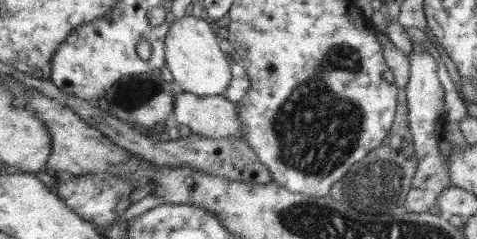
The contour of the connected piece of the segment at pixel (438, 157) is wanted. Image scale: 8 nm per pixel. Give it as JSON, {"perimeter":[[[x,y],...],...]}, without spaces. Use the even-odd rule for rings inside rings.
{"perimeter":[[[412,41],[412,49],[410,49],[407,59],[409,63],[409,76],[404,87],[405,100],[407,103],[407,126],[411,133],[413,152],[417,161],[417,166],[414,175],[412,176],[411,184],[409,185],[410,190],[408,191],[400,210],[410,213],[428,212],[439,214],[439,211],[437,211],[436,196],[440,195],[440,191],[444,191],[446,187],[452,187],[449,182],[449,177],[447,176],[447,163],[445,163],[446,156],[440,154],[440,151],[438,150],[438,142],[433,134],[434,123],[439,117],[442,118],[443,115],[444,102],[442,97],[444,97],[444,90],[437,78],[434,59],[424,50],[424,48],[421,47],[420,44]]]}

